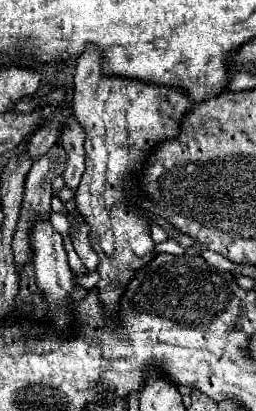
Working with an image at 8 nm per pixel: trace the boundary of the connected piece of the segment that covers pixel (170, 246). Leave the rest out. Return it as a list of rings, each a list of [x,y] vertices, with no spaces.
[[[168,239],[165,242],[155,244],[156,253],[170,253],[174,255],[182,255],[186,253],[186,249],[176,243],[172,239]]]

